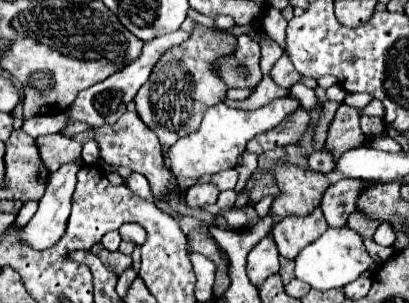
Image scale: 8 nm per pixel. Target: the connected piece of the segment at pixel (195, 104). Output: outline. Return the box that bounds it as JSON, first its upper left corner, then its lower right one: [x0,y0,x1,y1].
[135,23,235,147]

